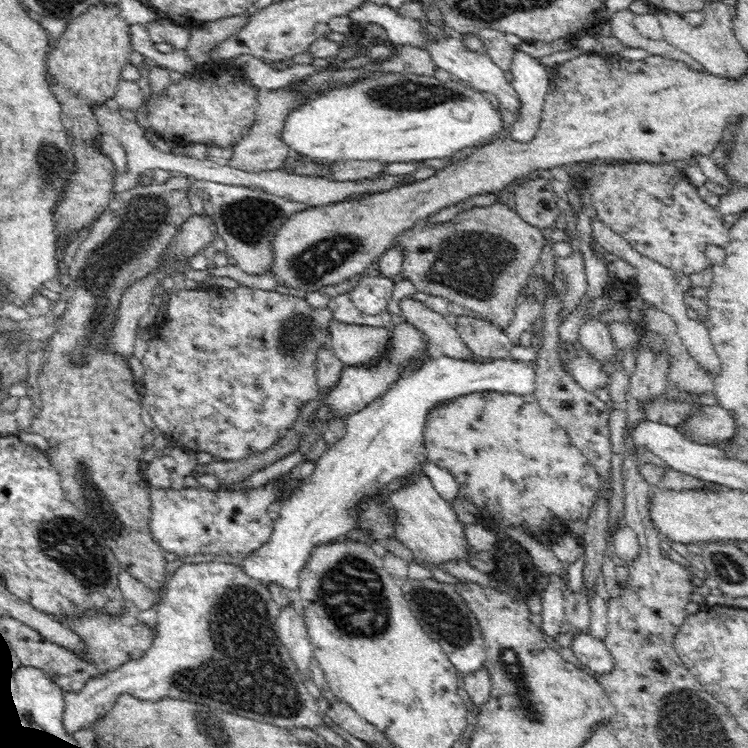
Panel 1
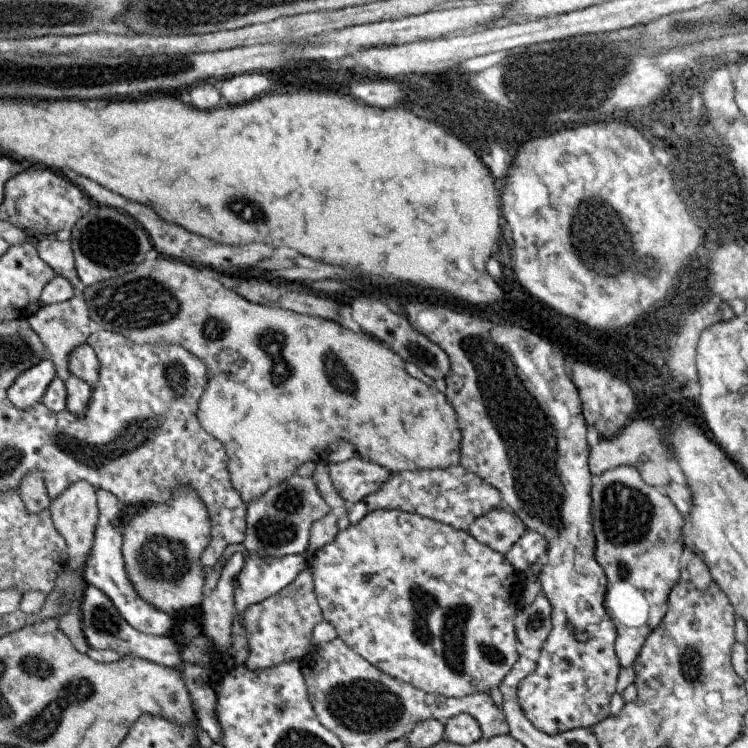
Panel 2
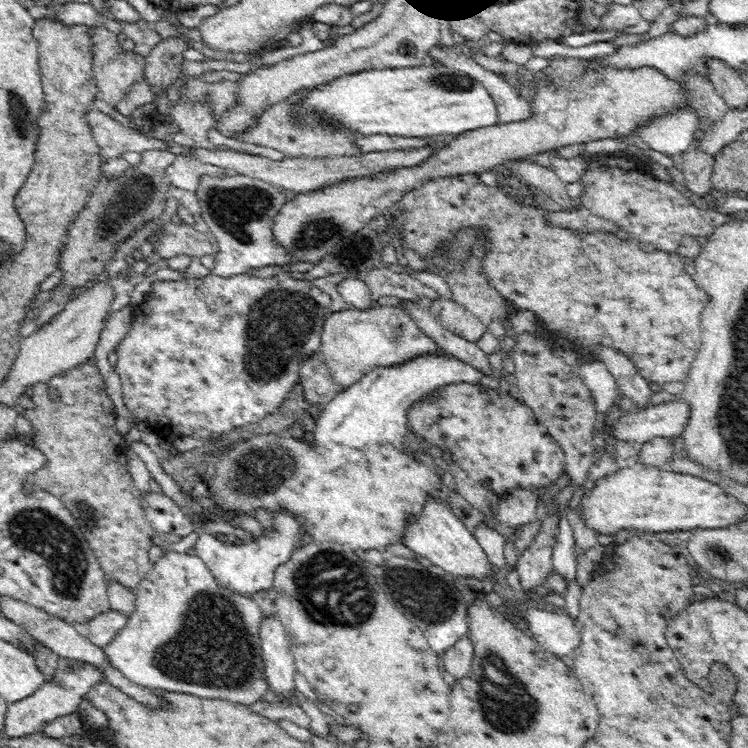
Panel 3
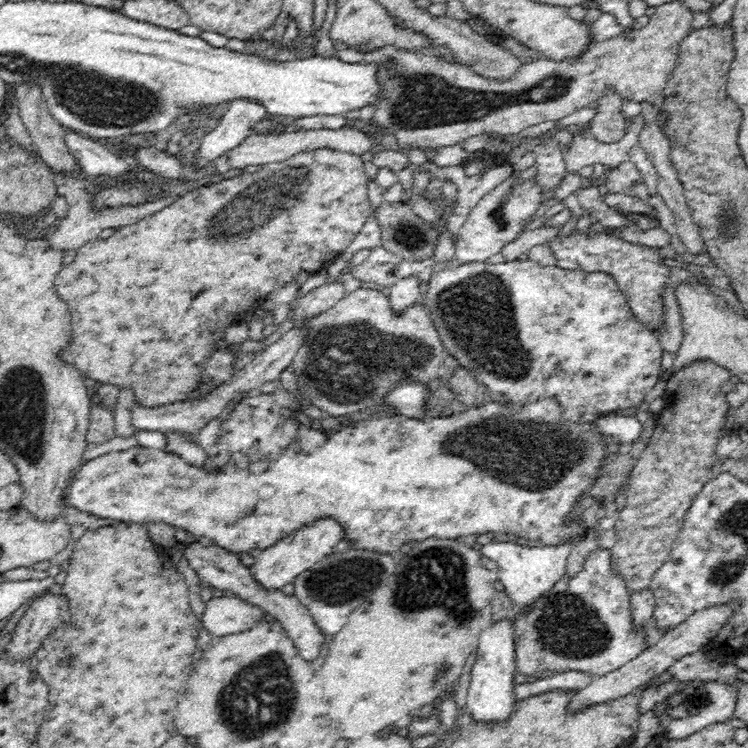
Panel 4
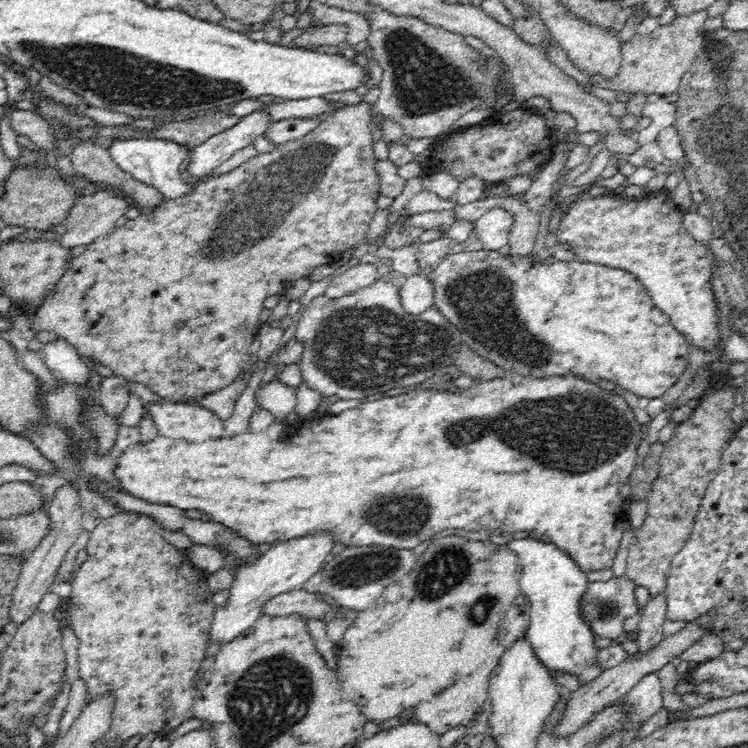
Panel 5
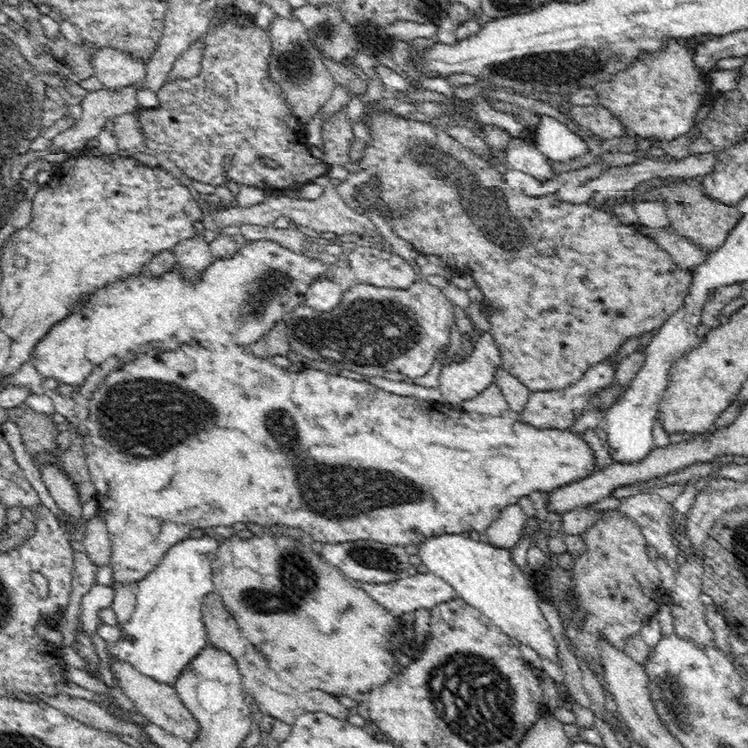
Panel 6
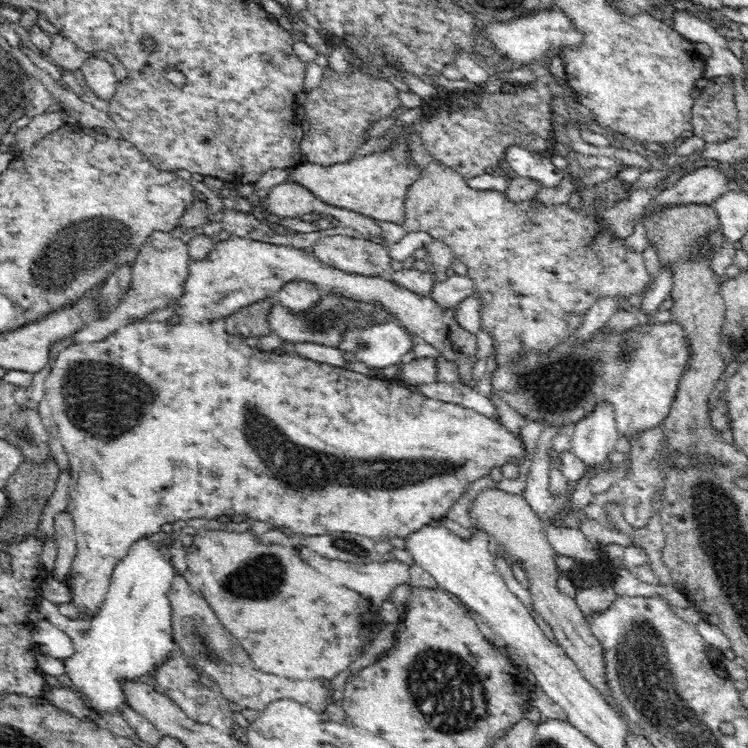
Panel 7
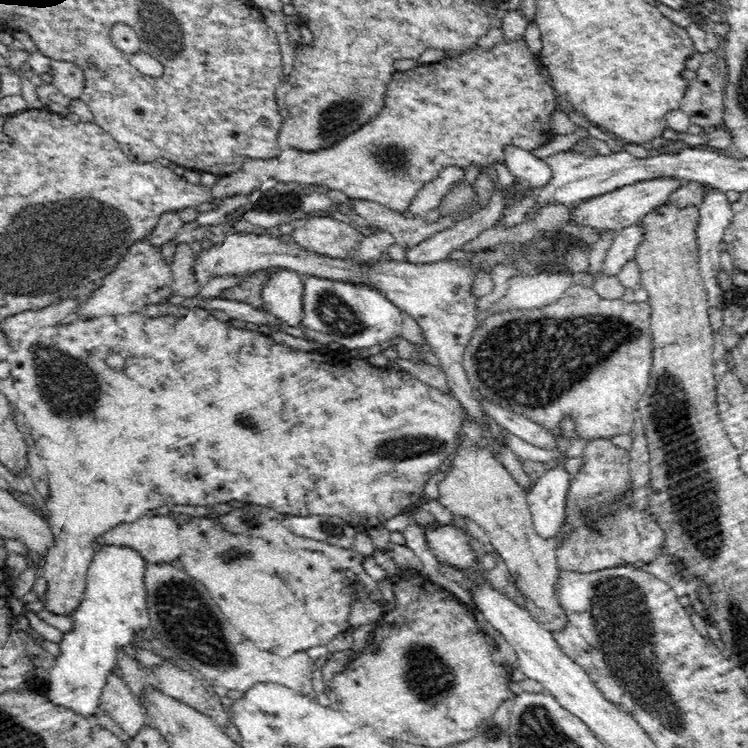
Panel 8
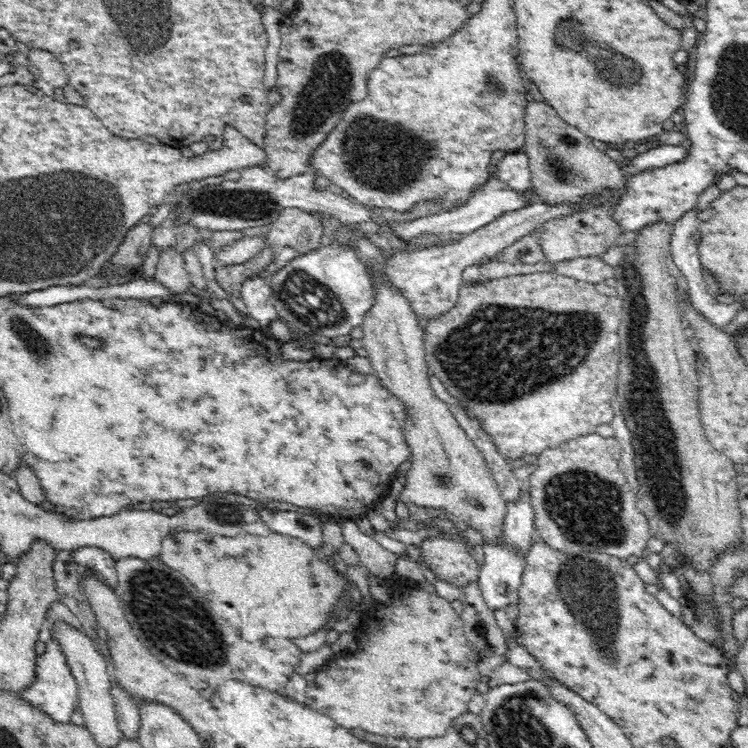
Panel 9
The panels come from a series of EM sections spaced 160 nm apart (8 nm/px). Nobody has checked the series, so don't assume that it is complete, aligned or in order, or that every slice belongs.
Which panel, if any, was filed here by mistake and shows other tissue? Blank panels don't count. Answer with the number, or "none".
2

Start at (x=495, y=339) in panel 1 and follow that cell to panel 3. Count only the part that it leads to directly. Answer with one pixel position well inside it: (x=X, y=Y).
(x=452, y=315)

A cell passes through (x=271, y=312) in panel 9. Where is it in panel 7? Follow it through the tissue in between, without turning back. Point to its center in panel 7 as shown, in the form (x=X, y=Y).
(x=299, y=296)

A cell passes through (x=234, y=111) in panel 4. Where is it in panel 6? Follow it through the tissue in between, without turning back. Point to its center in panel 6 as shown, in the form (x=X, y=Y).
(x=521, y=155)

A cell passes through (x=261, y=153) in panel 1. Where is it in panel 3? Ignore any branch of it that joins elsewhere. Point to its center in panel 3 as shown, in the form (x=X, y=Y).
(x=410, y=26)

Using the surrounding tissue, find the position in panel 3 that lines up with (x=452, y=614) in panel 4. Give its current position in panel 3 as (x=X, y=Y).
(x=295, y=614)

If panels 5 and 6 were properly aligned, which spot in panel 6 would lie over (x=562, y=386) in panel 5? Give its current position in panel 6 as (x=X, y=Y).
(x=193, y=387)

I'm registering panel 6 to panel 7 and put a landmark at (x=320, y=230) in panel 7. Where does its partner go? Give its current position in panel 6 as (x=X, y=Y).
(x=328, y=231)

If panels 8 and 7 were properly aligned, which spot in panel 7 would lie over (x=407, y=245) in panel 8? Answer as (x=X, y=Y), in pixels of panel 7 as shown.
(x=404, y=251)

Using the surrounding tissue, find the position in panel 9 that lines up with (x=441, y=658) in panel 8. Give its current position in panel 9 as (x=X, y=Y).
(x=438, y=664)

